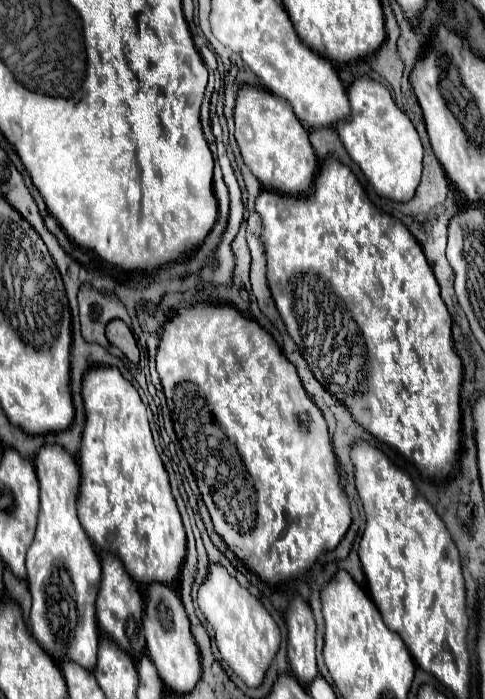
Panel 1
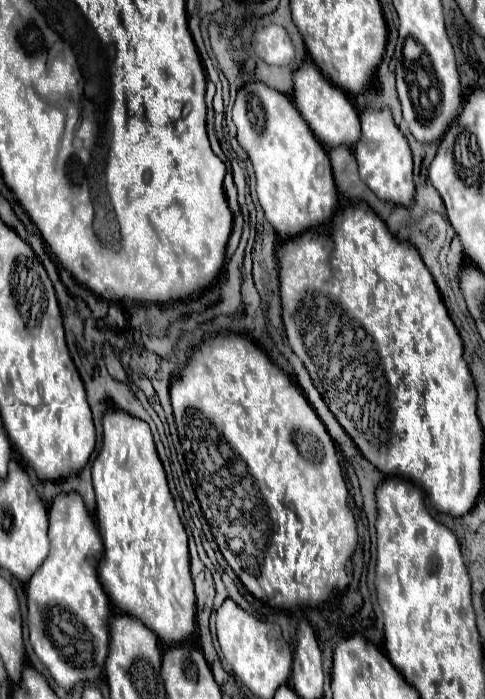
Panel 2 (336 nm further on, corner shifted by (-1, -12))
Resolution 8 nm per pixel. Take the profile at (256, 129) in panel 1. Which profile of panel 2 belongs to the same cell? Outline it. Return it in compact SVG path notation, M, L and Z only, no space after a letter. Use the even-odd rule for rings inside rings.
M248 82L238 90L232 120L238 132L236 138L246 150L256 174L256 194L264 218L276 234L280 238L292 238L310 226L328 222L338 204L328 152L314 138L292 100L264 82Z

